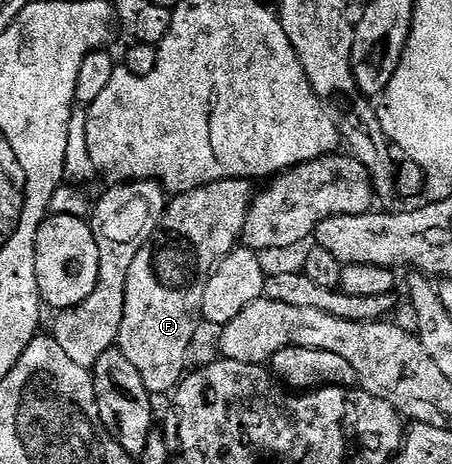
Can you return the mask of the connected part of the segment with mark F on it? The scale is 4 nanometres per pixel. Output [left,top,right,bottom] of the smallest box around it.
[116,178,255,395]

